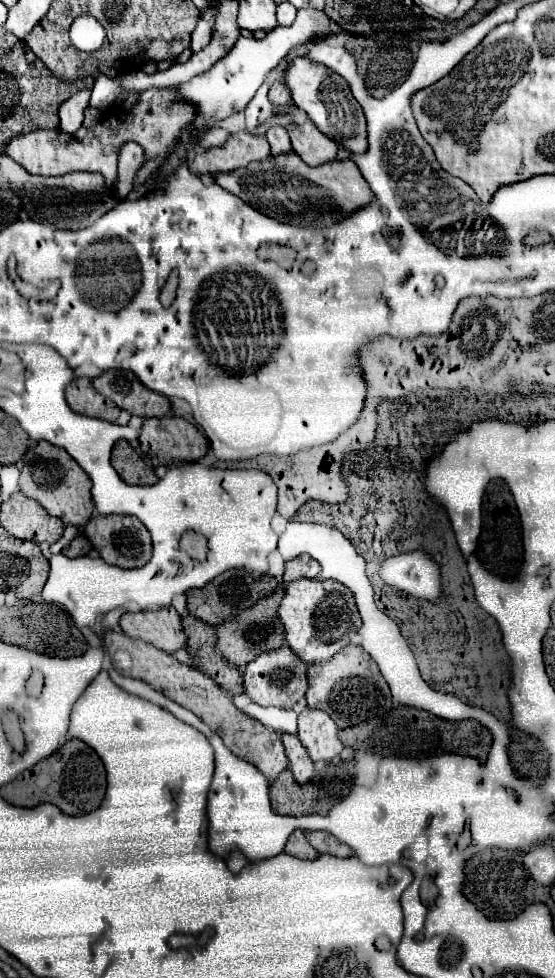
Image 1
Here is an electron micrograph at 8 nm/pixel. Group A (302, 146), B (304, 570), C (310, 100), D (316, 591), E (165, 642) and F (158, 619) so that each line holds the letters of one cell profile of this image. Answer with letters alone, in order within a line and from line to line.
A
B
C
D
E F

